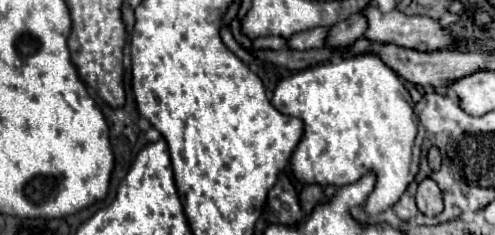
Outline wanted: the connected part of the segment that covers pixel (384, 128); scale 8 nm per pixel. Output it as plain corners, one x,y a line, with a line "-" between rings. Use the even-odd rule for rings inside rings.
358,54
348,58
336,55
329,61
284,78
272,96
272,104
278,112
296,116
304,122
304,136
290,160
296,178
306,184
344,186
360,180
368,170
374,170
378,182
364,206
368,214
378,214
394,206
419,171
422,143
417,138
419,121
410,101
402,78
376,54

